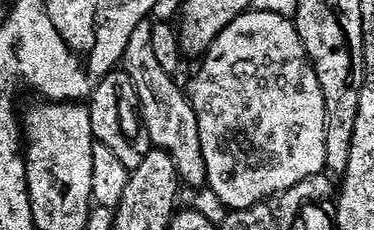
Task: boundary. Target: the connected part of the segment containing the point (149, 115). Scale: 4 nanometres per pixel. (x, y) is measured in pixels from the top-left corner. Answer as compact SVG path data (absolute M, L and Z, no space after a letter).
M144 19L133 28L128 42L124 42L120 68L128 74L128 78L132 78L132 86L136 86L138 111L142 114L142 124L146 127L151 145L169 154L176 166L178 179L185 187L187 184L190 190L197 190L206 184L206 167L200 150L198 119L183 85L181 88L171 73L160 70L156 54L152 50L150 25L151 21Z

